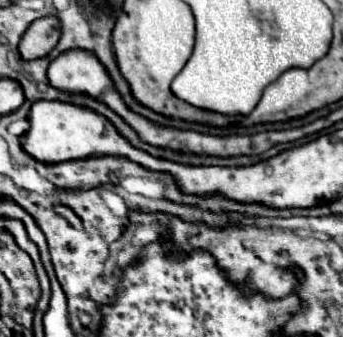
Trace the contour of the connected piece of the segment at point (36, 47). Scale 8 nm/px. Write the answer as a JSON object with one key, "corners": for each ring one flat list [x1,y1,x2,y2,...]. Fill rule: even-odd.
{"corners":[[45,16,35,20,19,42,19,52,25,60,47,56,61,36,61,24,57,16]]}

